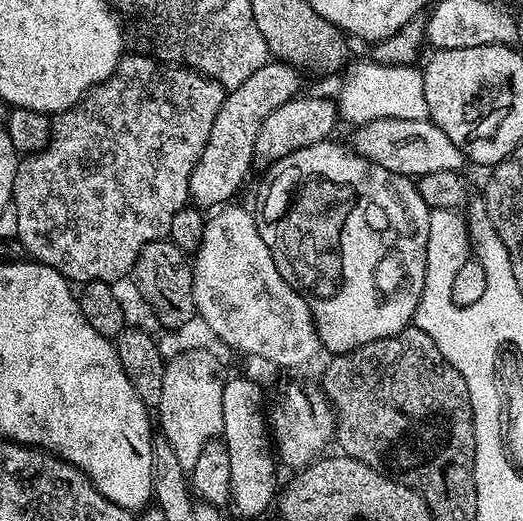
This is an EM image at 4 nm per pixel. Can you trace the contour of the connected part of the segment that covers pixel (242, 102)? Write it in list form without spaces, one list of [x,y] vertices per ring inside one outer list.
[[[269,61],[226,94],[215,115],[215,123],[211,123],[211,135],[207,135],[207,143],[191,171],[189,196],[194,206],[221,207],[236,198],[233,196],[240,191],[249,168],[255,165],[255,139],[259,135],[259,127],[263,127],[263,119],[267,119],[275,107],[281,107],[298,94],[297,76],[296,68],[291,65]]]

